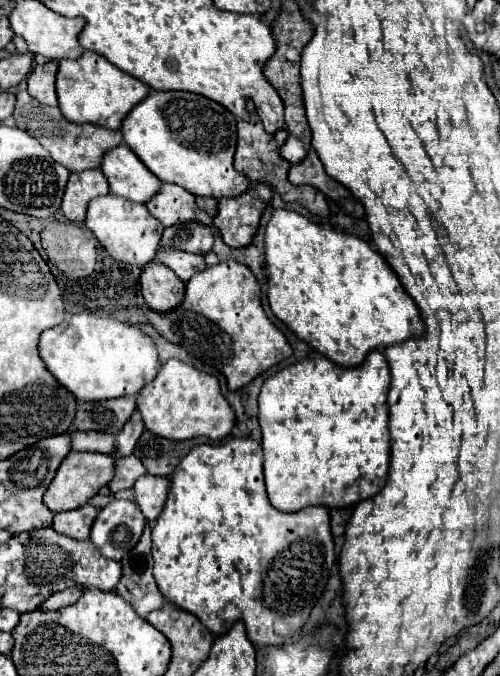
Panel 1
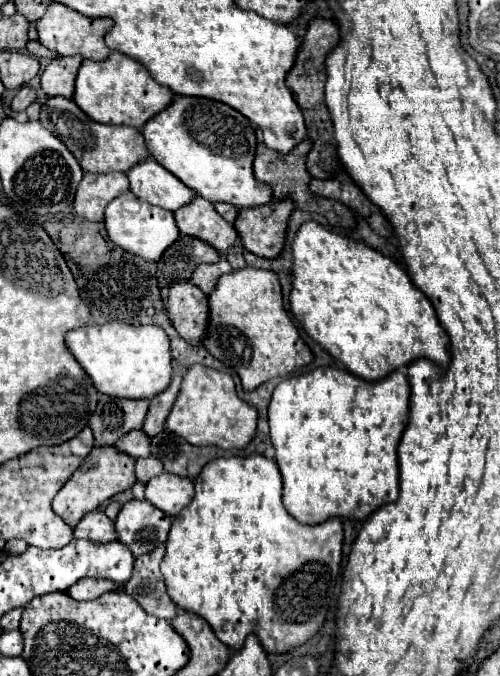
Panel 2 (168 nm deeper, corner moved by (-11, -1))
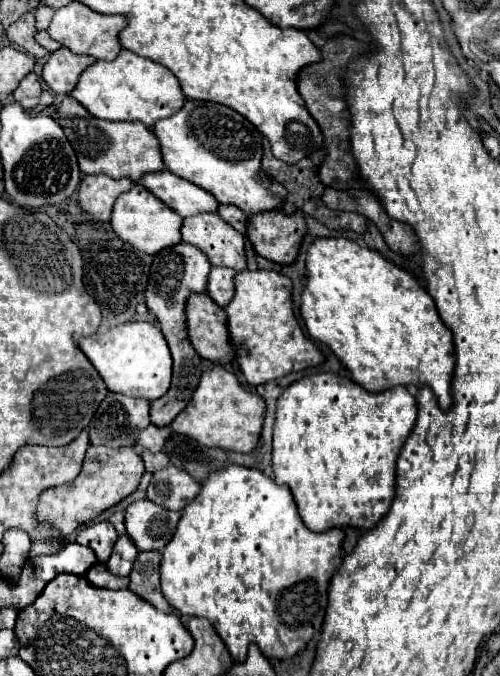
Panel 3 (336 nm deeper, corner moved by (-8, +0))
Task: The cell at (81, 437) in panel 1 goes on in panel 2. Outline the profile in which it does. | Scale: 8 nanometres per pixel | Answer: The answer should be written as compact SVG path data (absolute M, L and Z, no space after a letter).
M132 430L118 440L116 448L120 452L126 452L126 454L134 456L134 458L140 458L140 456L146 458L146 456L150 456L150 438L144 436L142 430Z

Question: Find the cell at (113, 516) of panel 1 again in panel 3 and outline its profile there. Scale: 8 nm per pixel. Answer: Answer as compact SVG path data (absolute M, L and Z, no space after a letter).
M149 499L131 503L125 511L125 529L139 551L161 551L177 527L181 513L167 511Z

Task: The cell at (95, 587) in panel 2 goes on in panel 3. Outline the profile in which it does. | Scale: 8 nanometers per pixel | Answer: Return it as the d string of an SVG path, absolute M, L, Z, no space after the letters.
M91 567L89 573L85 575L85 579L93 587L101 587L101 589L127 589L127 585L129 585L127 577L109 575L109 571L105 571L105 567Z

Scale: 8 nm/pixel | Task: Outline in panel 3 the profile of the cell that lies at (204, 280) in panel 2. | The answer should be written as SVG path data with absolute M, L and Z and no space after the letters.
M213 267L209 273L209 281L207 281L207 293L209 297L225 307L225 303L229 303L231 295L233 295L233 277L235 277L235 269L229 267Z

